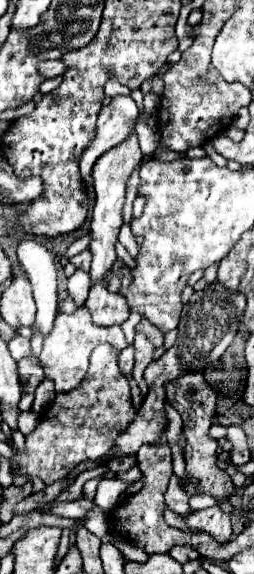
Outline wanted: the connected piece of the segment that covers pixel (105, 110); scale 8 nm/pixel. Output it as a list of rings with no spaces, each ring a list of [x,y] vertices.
[[[115,96],[109,104],[105,104],[99,112],[97,136],[93,144],[81,156],[81,176],[87,180],[91,176],[91,168],[99,156],[111,150],[115,144],[129,138],[135,126],[135,118],[139,116],[139,108],[131,96]]]

